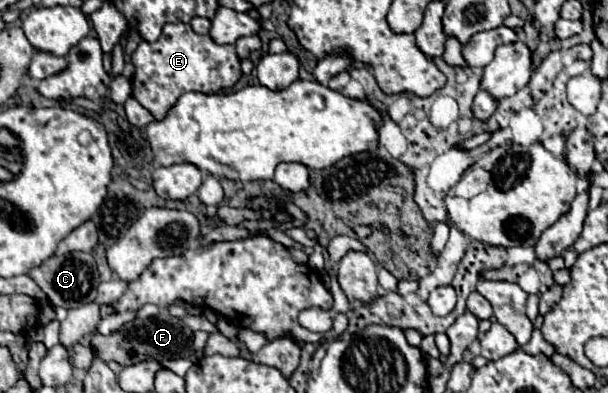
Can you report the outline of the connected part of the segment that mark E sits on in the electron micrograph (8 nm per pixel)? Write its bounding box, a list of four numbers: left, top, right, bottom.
[132,23,240,119]

